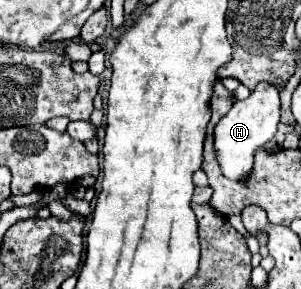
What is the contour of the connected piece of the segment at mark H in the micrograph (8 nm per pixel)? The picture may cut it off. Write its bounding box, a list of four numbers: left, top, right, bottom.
[214,83,280,181]

